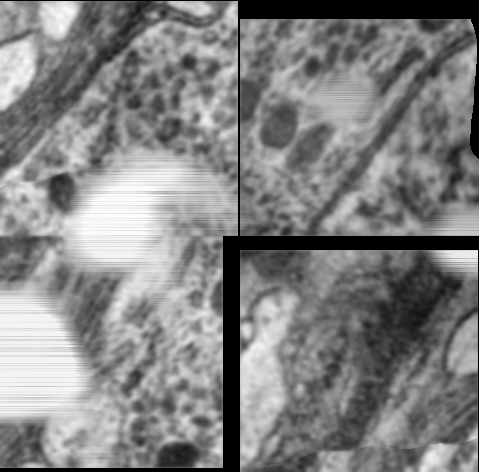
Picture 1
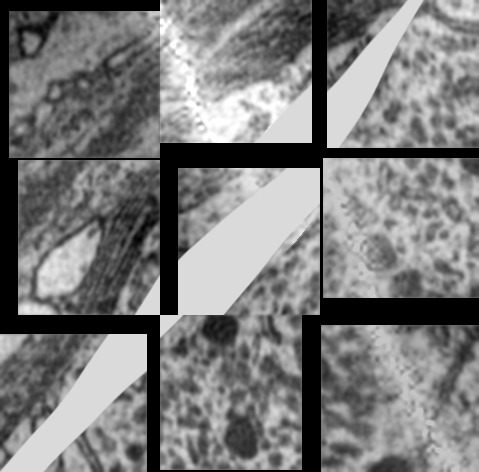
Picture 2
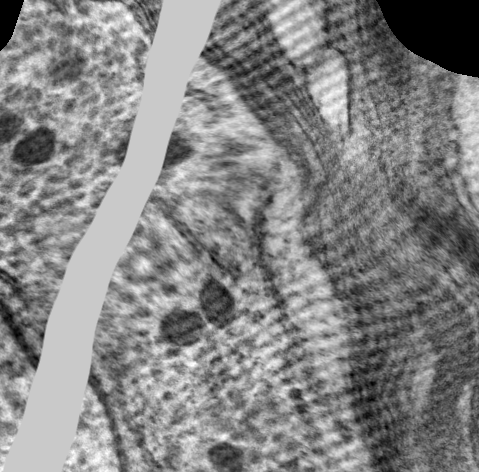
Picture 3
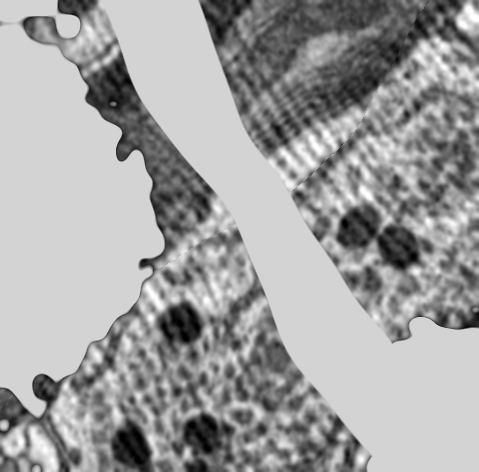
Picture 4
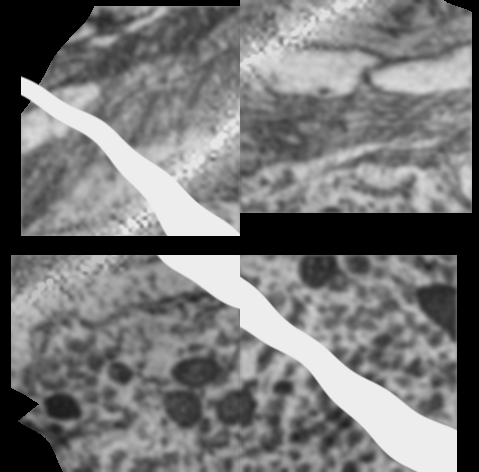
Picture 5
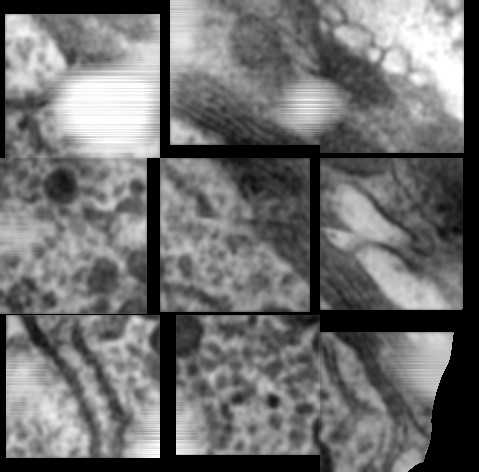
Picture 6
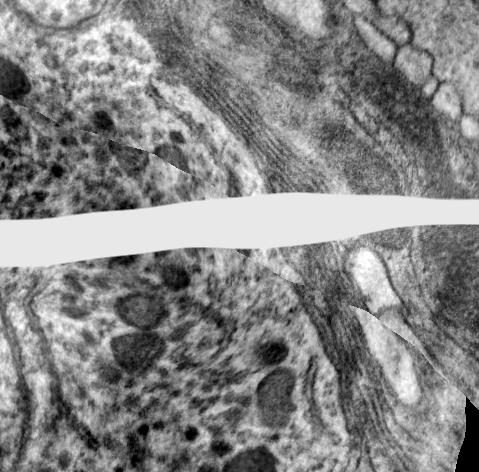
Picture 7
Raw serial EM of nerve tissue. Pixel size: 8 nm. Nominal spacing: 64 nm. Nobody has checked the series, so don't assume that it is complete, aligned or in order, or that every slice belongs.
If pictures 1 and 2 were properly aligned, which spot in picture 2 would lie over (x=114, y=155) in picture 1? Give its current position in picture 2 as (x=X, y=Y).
(x=197, y=350)

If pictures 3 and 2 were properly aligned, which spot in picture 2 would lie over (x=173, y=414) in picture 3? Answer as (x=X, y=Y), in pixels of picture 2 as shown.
(x=459, y=221)

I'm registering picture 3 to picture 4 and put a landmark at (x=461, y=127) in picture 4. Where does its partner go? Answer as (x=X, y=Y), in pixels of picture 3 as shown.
(x=265, y=442)

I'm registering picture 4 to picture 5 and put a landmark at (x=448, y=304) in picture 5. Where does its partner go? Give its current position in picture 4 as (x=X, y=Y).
(x=126, y=449)

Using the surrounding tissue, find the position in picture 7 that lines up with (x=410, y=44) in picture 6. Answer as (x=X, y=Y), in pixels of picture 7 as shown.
(x=467, y=83)

